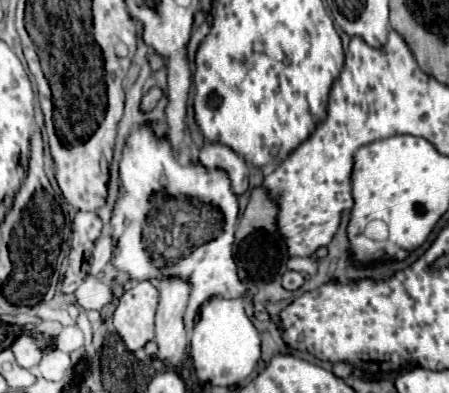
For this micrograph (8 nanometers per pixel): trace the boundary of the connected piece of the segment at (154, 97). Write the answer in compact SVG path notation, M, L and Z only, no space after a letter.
M150 88L144 96L142 96L142 102L140 102L140 112L150 112L154 106L156 106L156 102L160 100L160 96L162 96L162 90L160 88Z

